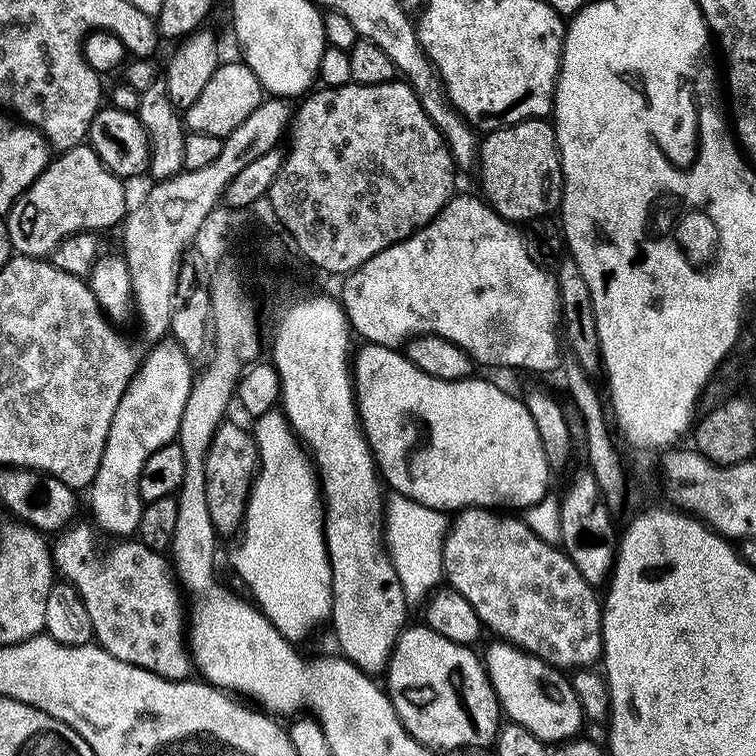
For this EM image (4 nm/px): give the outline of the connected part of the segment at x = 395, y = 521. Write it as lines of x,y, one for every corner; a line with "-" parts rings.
392,494
387,497
384,542
388,555
392,558
392,565
398,570
398,578
409,605
419,605
441,587
444,575
444,540
448,537
449,527
449,517
437,508
422,506
405,496

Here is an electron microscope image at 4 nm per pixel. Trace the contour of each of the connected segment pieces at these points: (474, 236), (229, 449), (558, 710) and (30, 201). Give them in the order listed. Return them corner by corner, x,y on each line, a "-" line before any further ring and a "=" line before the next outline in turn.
453,195
452,199
446,202
444,209
426,227
419,228
414,235
408,236
402,242
374,254
374,258
370,258
365,264
358,266
343,277
344,285
340,288
338,299
344,313
348,316
351,331
361,341
394,349
407,345
408,341
413,338
441,336
462,346
462,350
469,352
477,365
485,364
488,368
525,368
528,372
552,372
555,368
557,371
562,364
560,285
557,284
555,275
549,269
540,268
530,260
529,255
526,254
526,247
523,246
521,229
515,223
503,220
488,203
479,195
476,196
=
220,424
206,454
206,506
210,506
210,518
221,537
241,531
258,465
259,450
253,433
240,424
=
497,639
492,643
496,644
482,652
482,659
496,697
500,700
503,715
511,723
530,730
530,734
548,746
579,737
580,727
585,727
586,721
580,699
572,689
571,679
553,664
547,664
542,658
515,648
507,640
=
77,143
70,151
59,153
6,213
13,253
48,258
67,236
76,232
99,233
100,228
112,228
116,223
117,227
130,208
124,184
87,143

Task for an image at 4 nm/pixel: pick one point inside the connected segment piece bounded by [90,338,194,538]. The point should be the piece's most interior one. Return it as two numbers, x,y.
149,416

